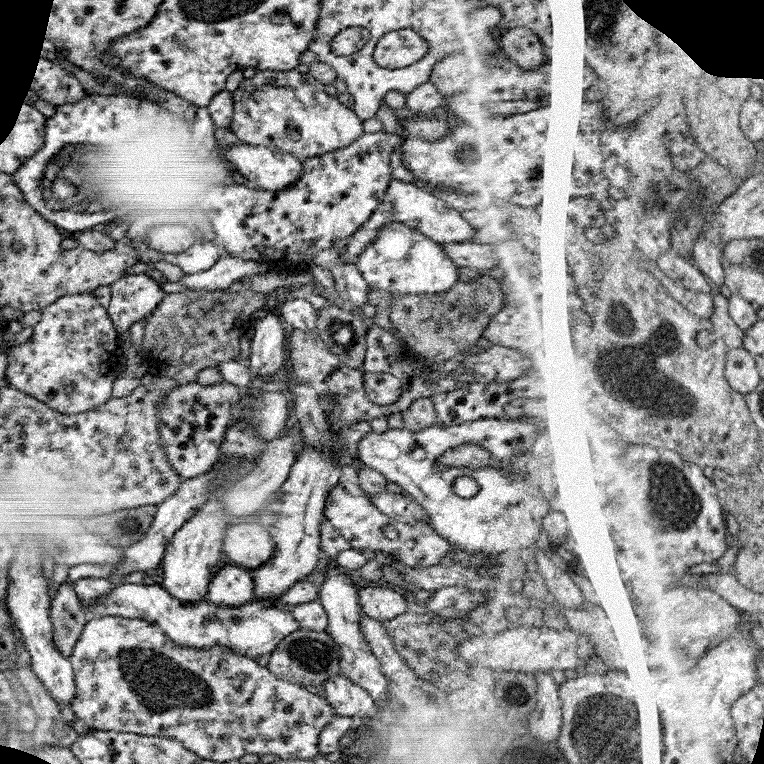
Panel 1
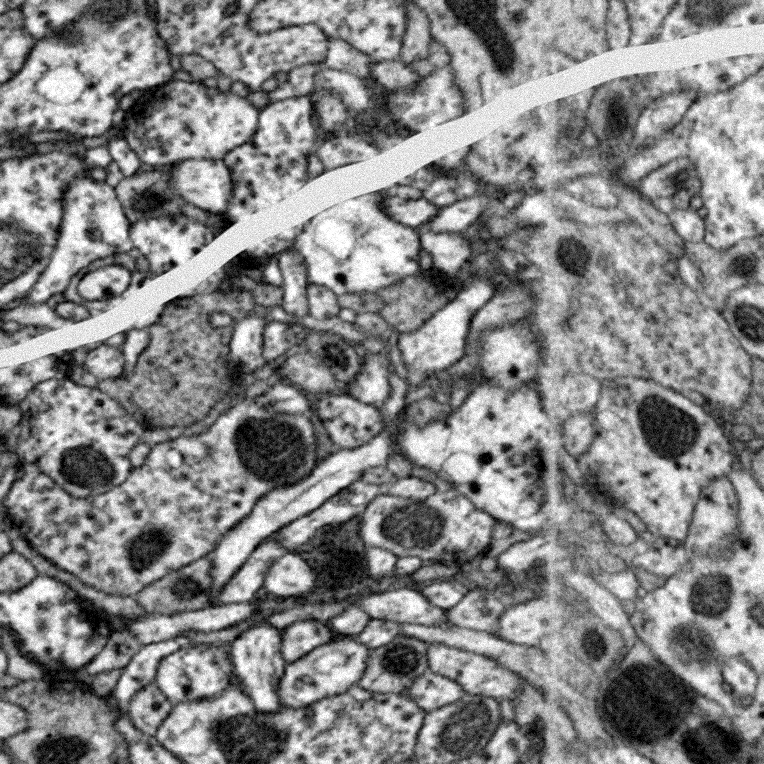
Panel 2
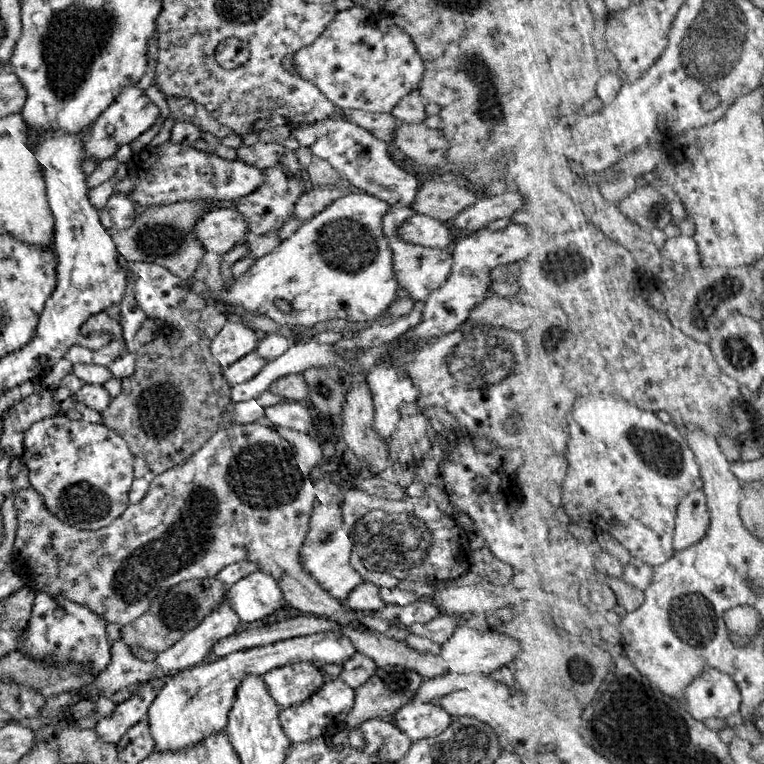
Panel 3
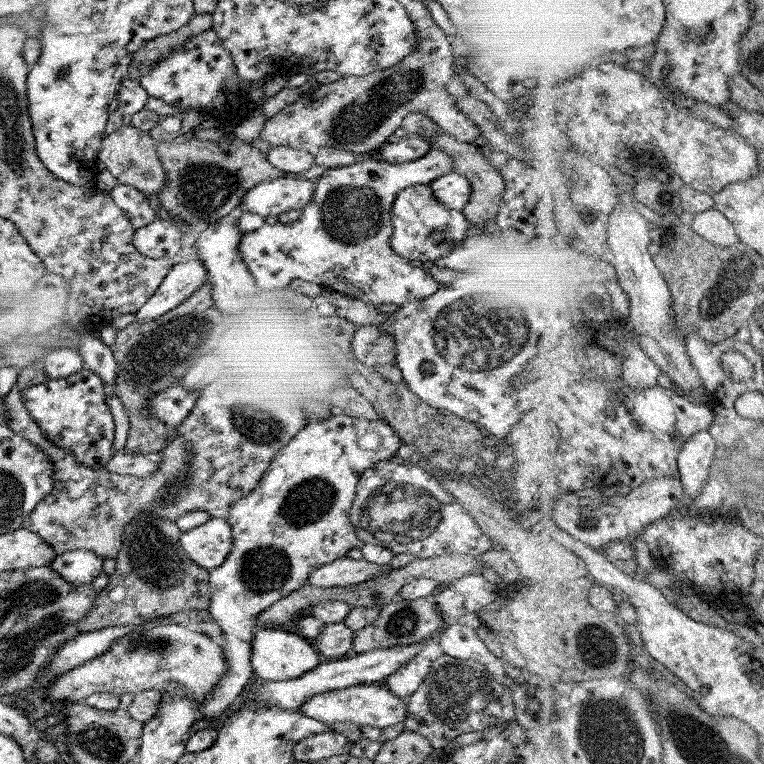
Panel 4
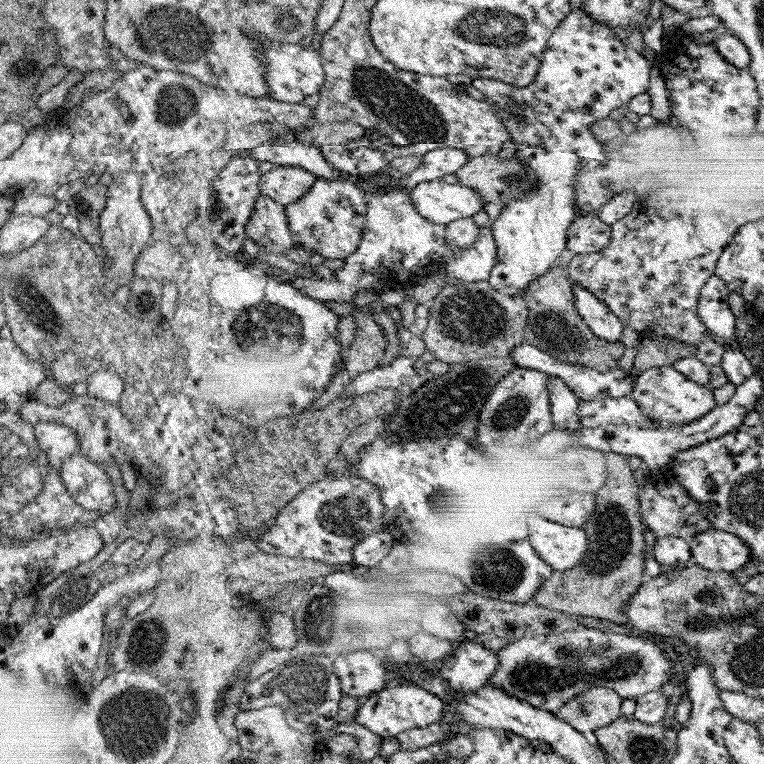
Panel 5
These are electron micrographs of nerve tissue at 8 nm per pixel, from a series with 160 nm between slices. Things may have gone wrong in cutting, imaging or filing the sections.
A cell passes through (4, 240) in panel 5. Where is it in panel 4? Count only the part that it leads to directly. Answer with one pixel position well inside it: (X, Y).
(713, 225)

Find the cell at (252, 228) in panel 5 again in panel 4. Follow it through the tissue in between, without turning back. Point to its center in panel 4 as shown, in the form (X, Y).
(487, 185)

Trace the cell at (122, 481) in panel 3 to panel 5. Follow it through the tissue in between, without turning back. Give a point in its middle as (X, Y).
(673, 401)

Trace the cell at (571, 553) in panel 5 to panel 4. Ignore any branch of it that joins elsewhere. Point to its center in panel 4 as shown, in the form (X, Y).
(209, 544)

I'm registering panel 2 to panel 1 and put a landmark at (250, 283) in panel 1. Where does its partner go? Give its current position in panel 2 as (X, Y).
(220, 316)

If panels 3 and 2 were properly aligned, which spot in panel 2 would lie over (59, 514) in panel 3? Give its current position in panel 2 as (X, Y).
(61, 476)

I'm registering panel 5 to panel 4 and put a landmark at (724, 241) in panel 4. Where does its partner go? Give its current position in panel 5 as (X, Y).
(25, 240)

